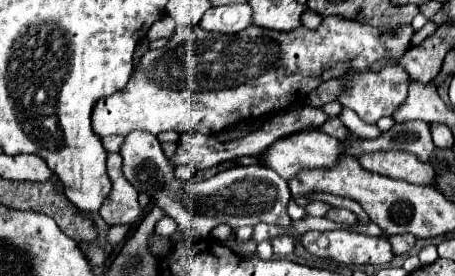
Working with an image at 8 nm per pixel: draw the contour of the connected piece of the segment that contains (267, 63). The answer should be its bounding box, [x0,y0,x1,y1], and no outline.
[91,17,411,137]

